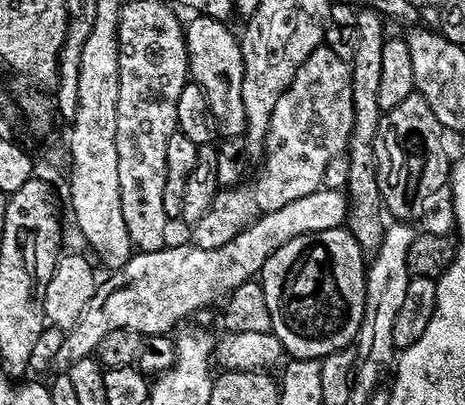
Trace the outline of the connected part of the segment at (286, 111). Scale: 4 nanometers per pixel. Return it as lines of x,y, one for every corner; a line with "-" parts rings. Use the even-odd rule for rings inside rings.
321,44
306,56
302,68
294,76
292,83
278,96
278,104
274,104
274,116
270,137
266,142
266,154
268,150
268,170
260,174
256,179
245,181
227,188
221,188
214,196
214,204
210,204
210,212
202,216
202,220
191,223
191,245
198,248
222,248
222,244
230,244
238,232
242,232
249,222
260,217
265,211
283,208
290,204
290,200
298,200
302,196
310,196
310,192
321,189
324,181
322,172
326,172
326,160
333,156
345,153
348,148
348,137
352,135
352,121
354,120
354,104
350,96
350,72
349,63
338,60
330,48

